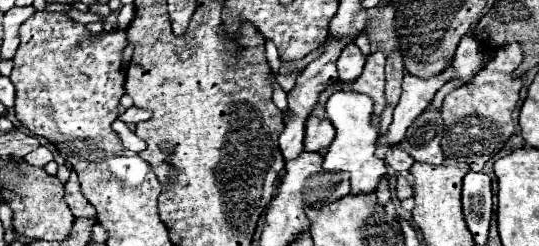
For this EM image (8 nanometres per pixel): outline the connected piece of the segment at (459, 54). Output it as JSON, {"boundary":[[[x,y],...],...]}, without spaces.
{"boundary":[[[467,33],[459,41],[453,57],[453,65],[455,65],[455,79],[461,79],[463,83],[469,83],[475,77],[475,73],[485,65],[481,45],[479,41],[475,41],[473,33]]]}

